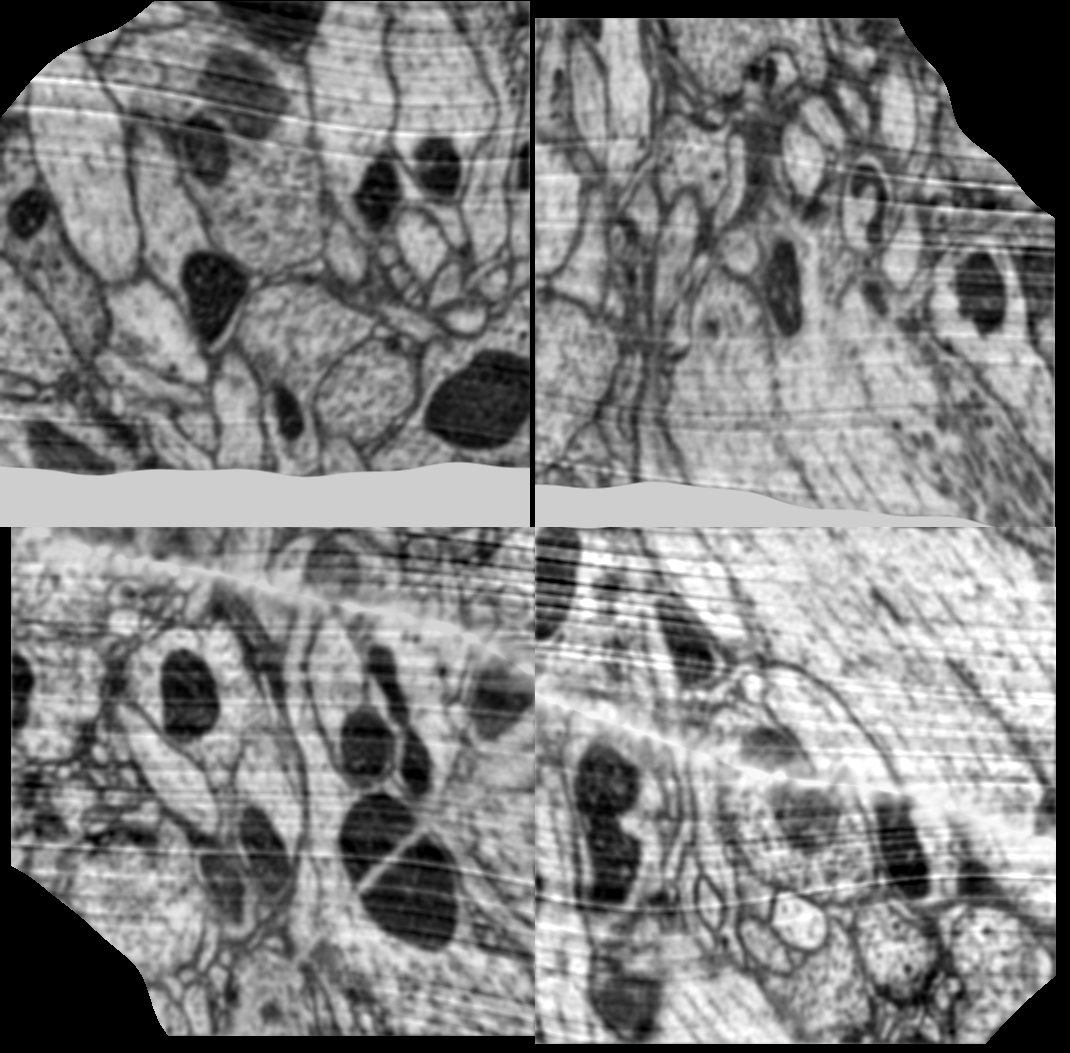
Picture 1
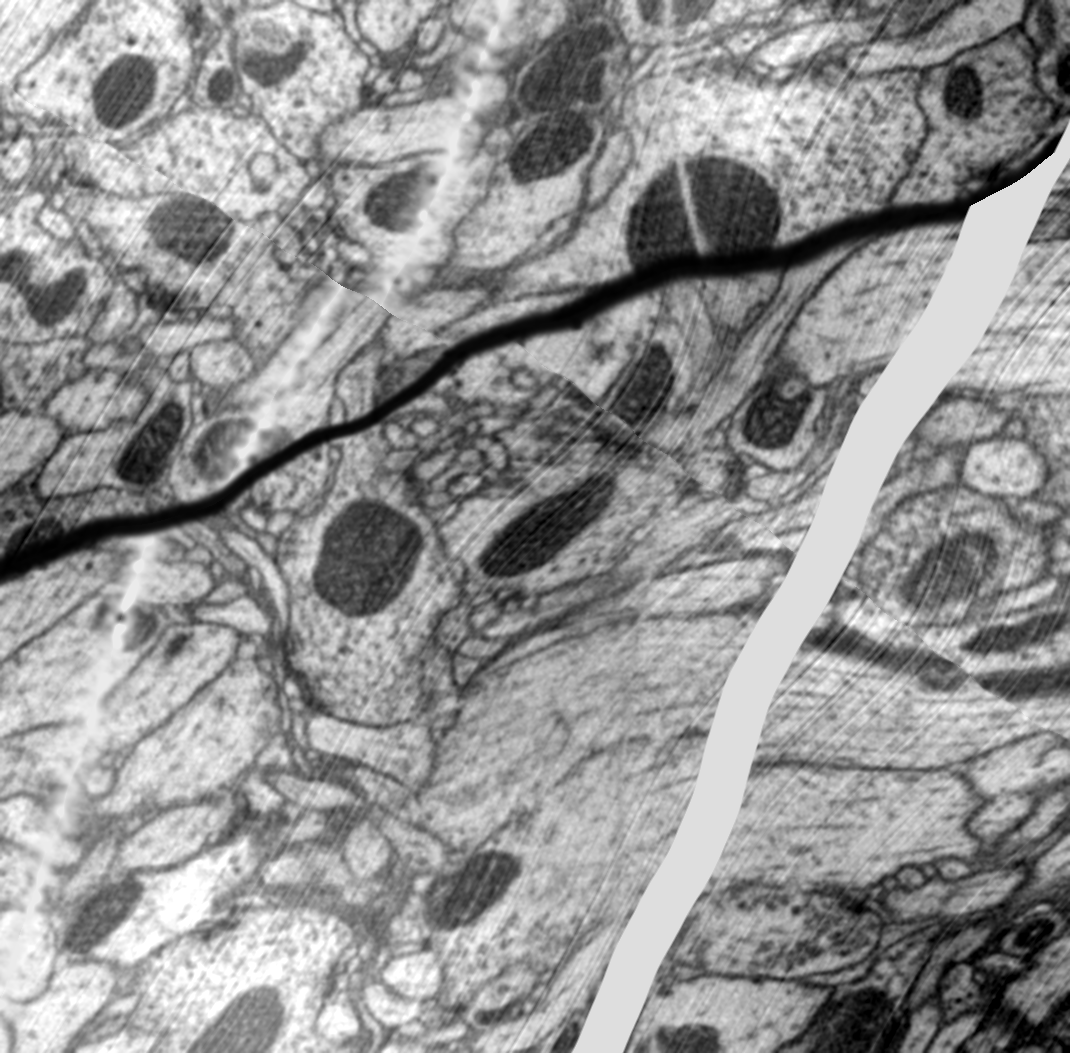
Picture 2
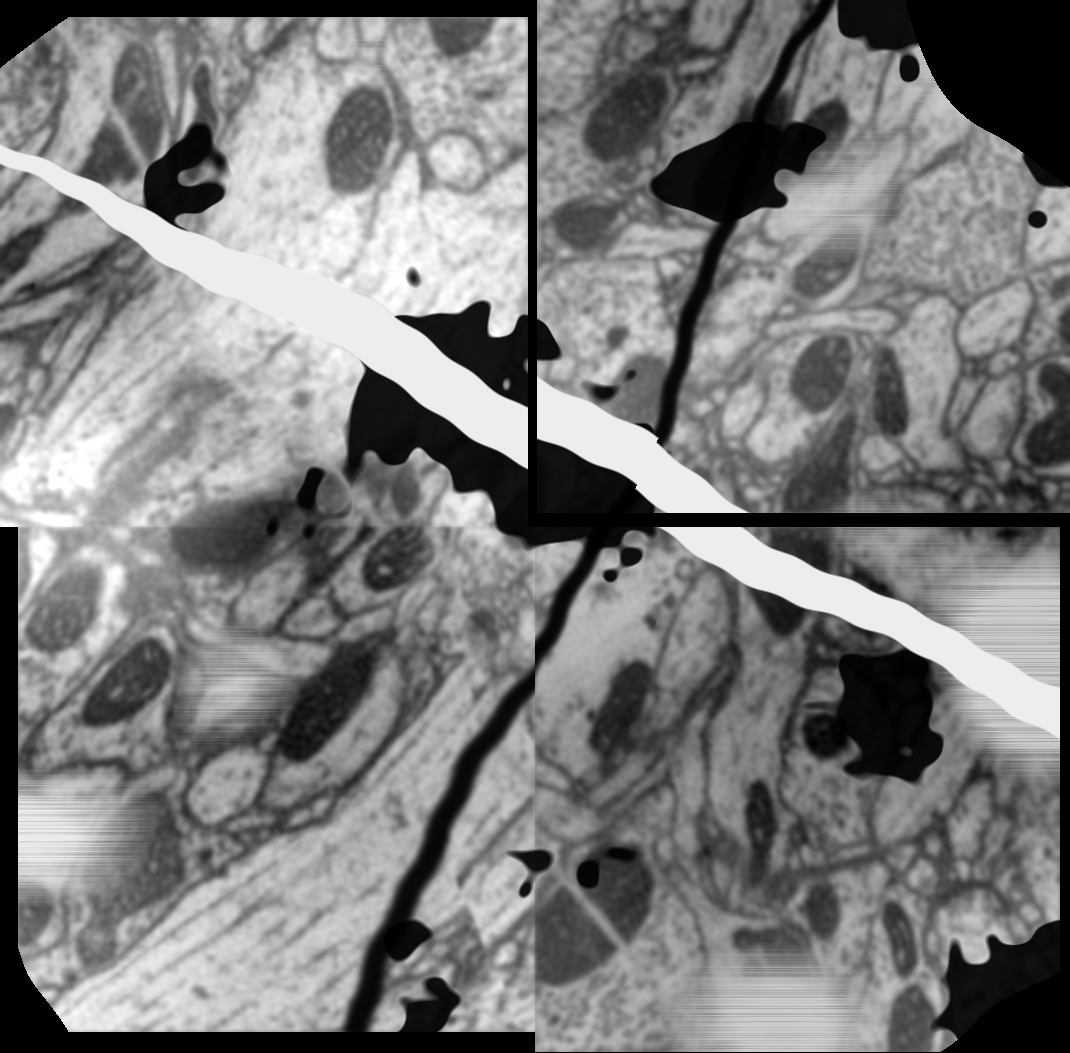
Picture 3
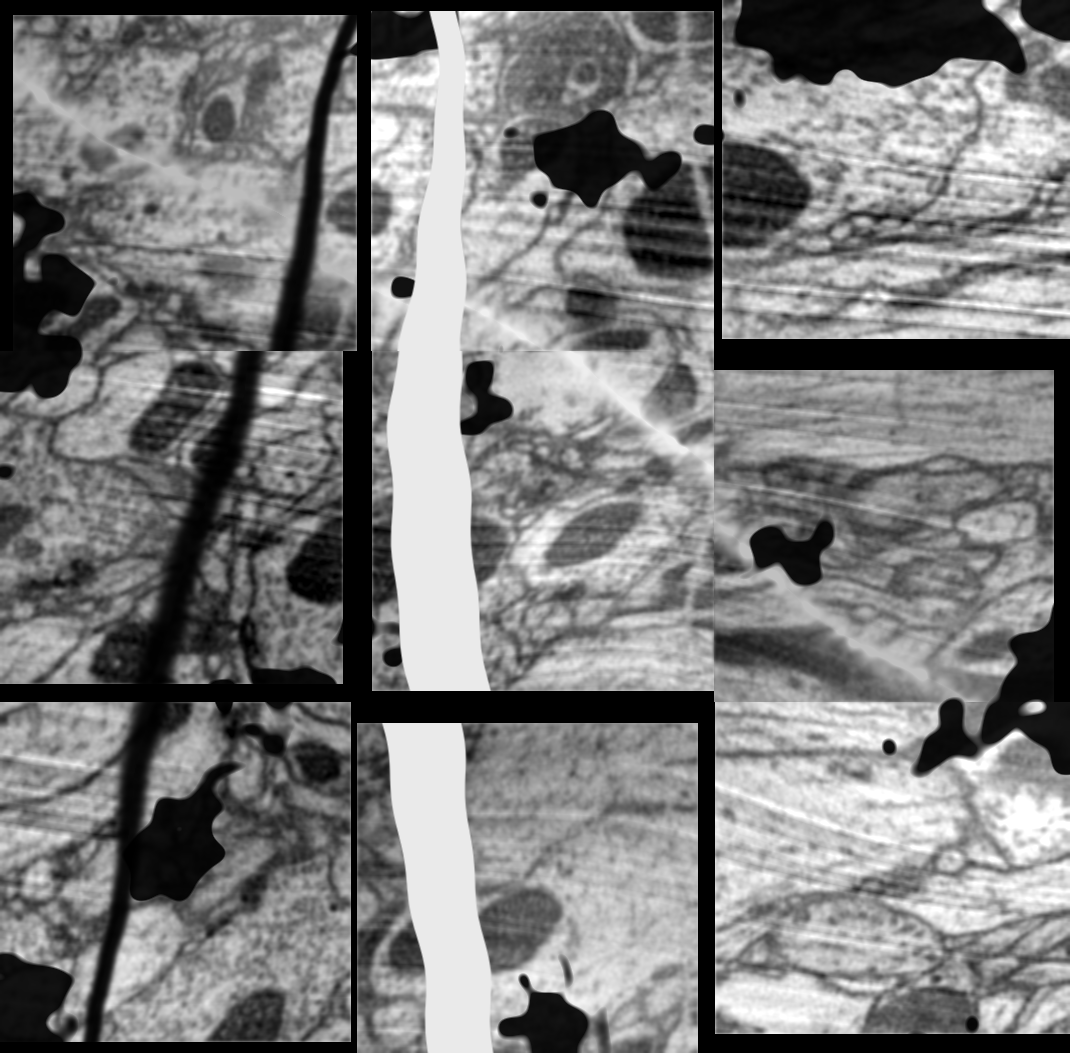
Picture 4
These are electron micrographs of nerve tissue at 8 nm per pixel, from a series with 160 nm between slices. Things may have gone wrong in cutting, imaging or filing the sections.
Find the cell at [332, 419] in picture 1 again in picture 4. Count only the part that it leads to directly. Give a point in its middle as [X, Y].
[293, 464]

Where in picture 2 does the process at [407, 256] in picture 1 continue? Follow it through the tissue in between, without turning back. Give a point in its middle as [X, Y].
[176, 584]

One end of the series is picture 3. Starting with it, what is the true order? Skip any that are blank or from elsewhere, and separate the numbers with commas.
3, 4, 2, 1

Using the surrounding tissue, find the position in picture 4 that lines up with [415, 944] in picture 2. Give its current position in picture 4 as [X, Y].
[420, 978]

